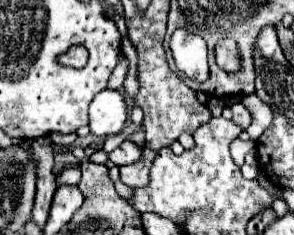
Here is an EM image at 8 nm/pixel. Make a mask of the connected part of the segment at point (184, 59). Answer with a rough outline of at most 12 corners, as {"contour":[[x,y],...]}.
{"contour":[[187,29],[171,35],[177,69],[191,81],[209,77],[207,45]]}

